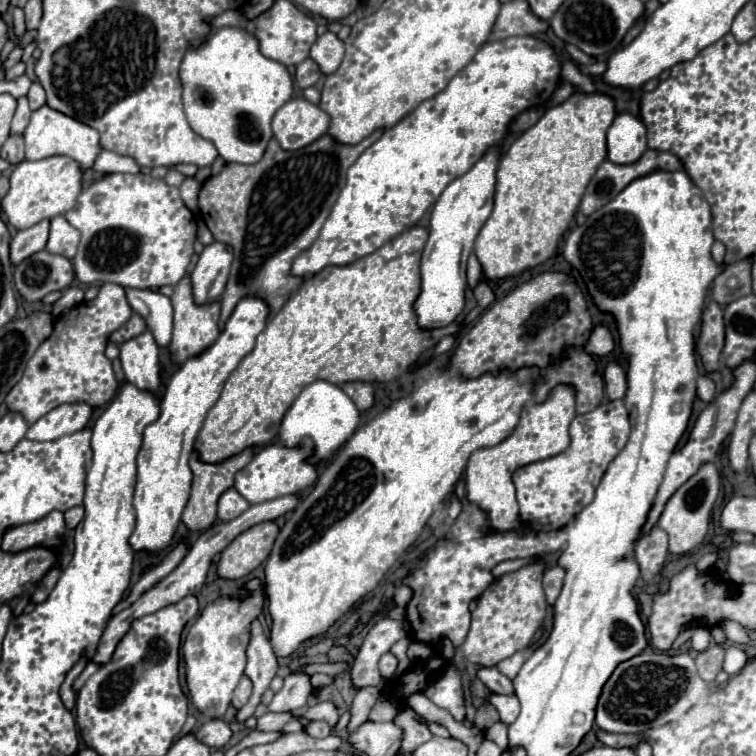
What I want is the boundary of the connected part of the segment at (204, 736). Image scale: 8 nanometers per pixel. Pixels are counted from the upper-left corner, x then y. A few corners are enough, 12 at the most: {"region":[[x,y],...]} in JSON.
{"region":[[208,720],[196,732],[210,748],[224,748],[232,730],[224,720]]}

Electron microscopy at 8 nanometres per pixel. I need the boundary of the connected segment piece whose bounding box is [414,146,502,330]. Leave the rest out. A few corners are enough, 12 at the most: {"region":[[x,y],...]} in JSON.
{"region":[[502,146],[440,194],[422,252],[418,326],[464,310],[466,262],[492,214]]}

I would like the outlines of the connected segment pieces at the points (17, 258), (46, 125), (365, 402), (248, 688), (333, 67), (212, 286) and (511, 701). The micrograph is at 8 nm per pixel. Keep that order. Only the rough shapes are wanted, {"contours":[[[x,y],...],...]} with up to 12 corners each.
{"contours":[[[50,220],[18,230],[10,244],[12,264],[44,250]],[[48,106],[24,130],[28,160],[102,152],[96,130]],[[346,382],[342,390],[358,410],[374,404],[374,388],[368,382]],[[246,676],[238,684],[232,706],[236,710],[248,702],[252,684]],[[332,32],[318,36],[310,58],[326,76],[338,70],[344,42]],[[208,244],[192,270],[198,304],[220,300],[232,248]],[[490,692],[490,702],[504,724],[520,714],[516,694]]]}

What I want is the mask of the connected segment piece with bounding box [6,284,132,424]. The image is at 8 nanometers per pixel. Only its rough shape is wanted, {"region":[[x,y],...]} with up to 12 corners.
{"region":[[120,284],[60,316],[6,396],[32,424],[64,402],[108,404],[104,356],[132,308]]}

